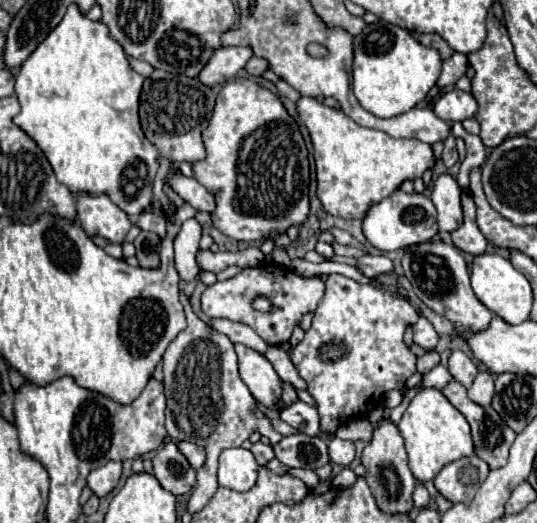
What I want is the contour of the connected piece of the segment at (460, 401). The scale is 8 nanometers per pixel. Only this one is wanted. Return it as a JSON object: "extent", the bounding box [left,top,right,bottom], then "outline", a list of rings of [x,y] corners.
{"extent":[442,380,516,470],"outline":[[[452,380],[452,382],[442,390],[442,394],[444,394],[444,396],[450,400],[450,404],[452,404],[458,412],[462,412],[462,416],[468,420],[470,430],[472,430],[472,440],[474,440],[474,452],[476,452],[476,456],[482,458],[482,460],[486,460],[486,464],[490,466],[490,470],[502,468],[502,466],[508,462],[508,450],[510,450],[510,444],[512,444],[514,438],[516,438],[516,432],[498,416],[498,412],[494,412],[492,406],[484,408],[484,406],[472,402],[472,400],[466,396],[466,388],[464,388],[460,382]]]}

